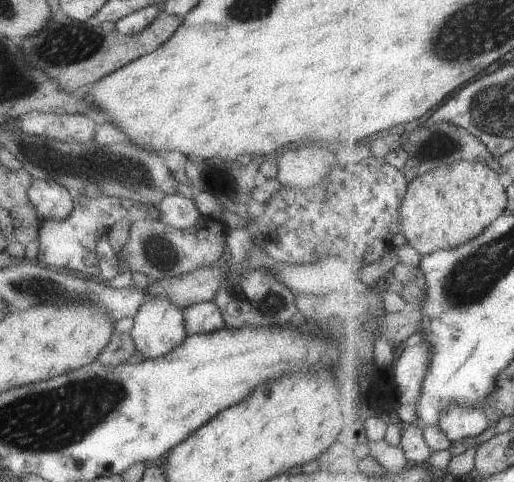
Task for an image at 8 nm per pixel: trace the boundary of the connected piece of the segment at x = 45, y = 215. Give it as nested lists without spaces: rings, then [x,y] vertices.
[[[33,179],[27,187],[27,197],[40,221],[61,221],[73,211],[73,198],[57,183]]]

